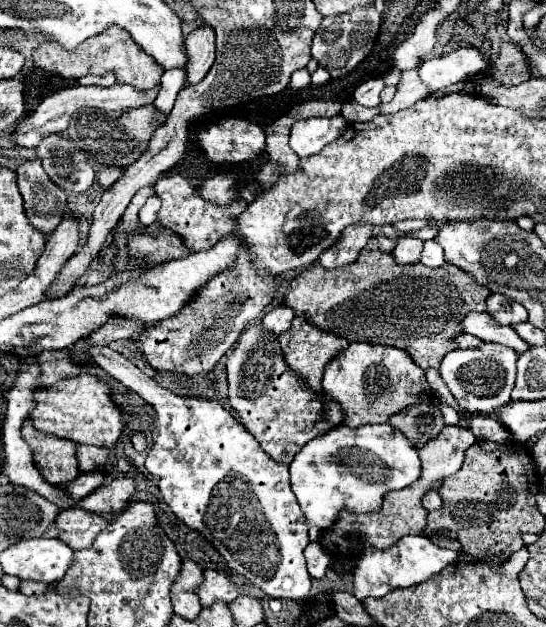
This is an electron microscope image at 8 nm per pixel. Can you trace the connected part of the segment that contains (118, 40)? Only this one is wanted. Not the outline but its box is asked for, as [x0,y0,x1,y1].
[33,27,165,89]

